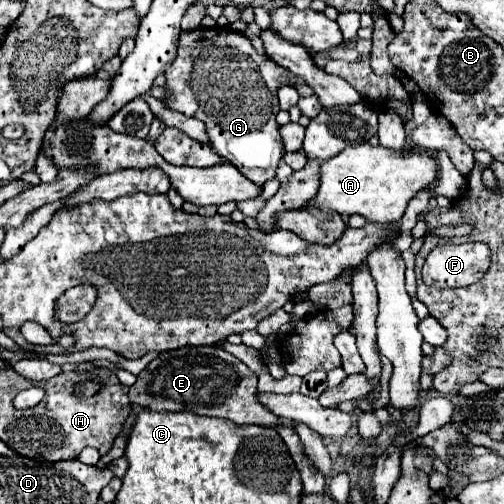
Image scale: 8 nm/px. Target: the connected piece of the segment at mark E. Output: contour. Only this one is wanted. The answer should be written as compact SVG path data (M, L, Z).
M182 347L174 351L160 353L144 371L138 373L136 383L130 387L130 403L138 407L146 407L152 411L192 411L196 415L204 417L220 417L234 421L238 425L250 423L250 425L264 425L264 427L276 427L278 417L272 415L266 407L262 407L256 399L256 383L258 377L234 355L226 353L218 347Z

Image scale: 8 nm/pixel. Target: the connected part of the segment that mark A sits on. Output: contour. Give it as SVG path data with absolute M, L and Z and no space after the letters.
M370 143L348 145L340 155L322 163L322 181L318 195L308 203L320 209L332 209L342 217L362 215L372 223L400 221L408 201L438 177L438 163L426 151L390 151Z

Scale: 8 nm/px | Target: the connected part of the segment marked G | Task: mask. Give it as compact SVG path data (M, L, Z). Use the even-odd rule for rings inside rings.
M196 29L196 31L182 31L180 43L178 43L178 57L168 67L166 75L166 103L188 117L196 117L204 121L210 143L214 151L236 165L244 177L248 177L252 183L264 185L268 179L276 175L276 165L282 159L282 139L278 135L276 125L276 113L278 113L278 87L290 85L296 87L296 79L290 71L284 71L284 67L278 67L268 57L260 55L252 41L236 31L230 29Z

